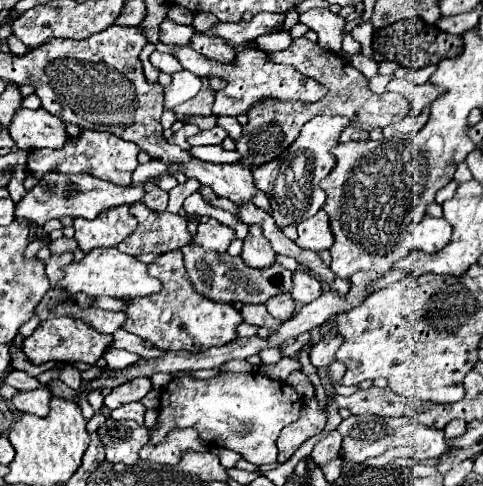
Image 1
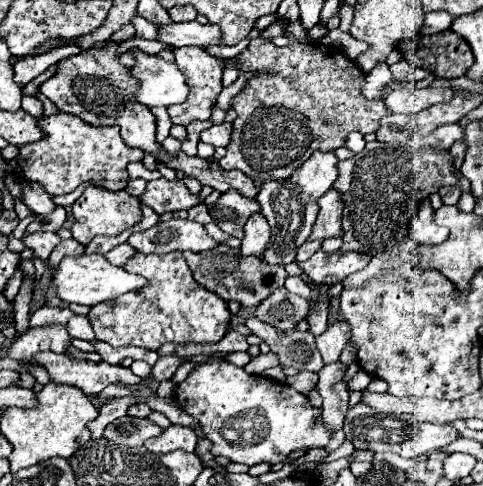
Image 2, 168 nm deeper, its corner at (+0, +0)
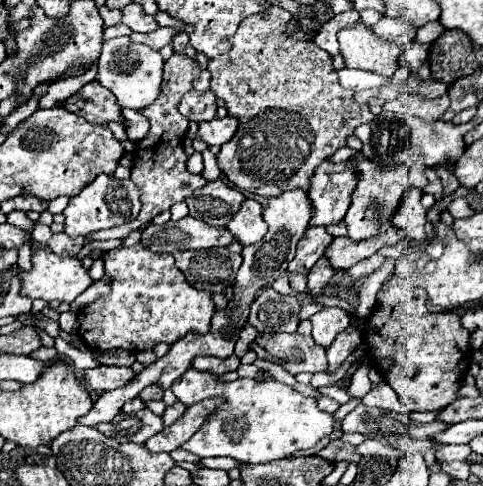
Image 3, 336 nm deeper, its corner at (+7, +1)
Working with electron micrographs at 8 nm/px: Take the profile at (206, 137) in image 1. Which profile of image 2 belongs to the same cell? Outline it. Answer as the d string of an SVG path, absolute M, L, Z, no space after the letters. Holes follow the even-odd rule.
M222 122L222 124L210 126L208 130L202 130L200 140L206 144L212 144L212 146L228 146L230 134L232 134L232 124Z

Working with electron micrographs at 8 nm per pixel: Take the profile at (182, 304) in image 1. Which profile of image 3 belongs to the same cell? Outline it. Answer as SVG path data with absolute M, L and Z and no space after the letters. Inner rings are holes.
M139 243L113 249L105 257L105 273L113 279L111 295L77 313L79 335L91 349L125 349L131 353L153 349L157 343L175 343L185 333L209 333L215 305L211 293L197 291L175 267L169 253L153 253Z

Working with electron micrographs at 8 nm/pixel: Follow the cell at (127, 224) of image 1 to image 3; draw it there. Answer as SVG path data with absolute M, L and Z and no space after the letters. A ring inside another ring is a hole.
M99 175L79 195L75 195L65 207L63 211L65 213L65 233L75 239L79 235L89 235L101 229L123 225L127 221L133 221L139 215L139 209L141 209L139 191L135 189L131 179L121 181L113 175Z

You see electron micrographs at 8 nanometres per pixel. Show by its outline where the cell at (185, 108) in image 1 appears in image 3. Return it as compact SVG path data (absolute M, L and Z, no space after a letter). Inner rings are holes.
M173 53L165 61L165 69L163 71L165 71L163 73L165 81L163 81L161 99L157 99L157 103L141 109L141 113L151 121L151 131L143 141L137 143L135 167L131 169L131 181L137 185L137 189L141 193L141 205L143 205L141 213L131 223L119 225L115 229L103 229L103 231L93 233L93 239L123 239L131 231L139 229L143 223L151 221L161 211L171 209L175 203L181 203L183 199L193 197L197 189L205 187L205 179L201 175L191 175L185 169L187 155L185 153L177 153L177 149L181 149L183 135L187 133L187 125L189 125L189 121L179 113L179 101L187 91L193 89L193 79L201 73L201 65L199 65L199 61L195 61L195 59L191 59L191 57L183 55L183 53Z

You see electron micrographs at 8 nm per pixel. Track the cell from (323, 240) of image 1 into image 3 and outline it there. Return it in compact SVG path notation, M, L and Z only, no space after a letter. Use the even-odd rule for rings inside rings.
M323 161L309 185L309 199L313 201L315 213L311 217L311 227L337 225L351 203L351 193L357 185L355 173L347 163L329 163Z

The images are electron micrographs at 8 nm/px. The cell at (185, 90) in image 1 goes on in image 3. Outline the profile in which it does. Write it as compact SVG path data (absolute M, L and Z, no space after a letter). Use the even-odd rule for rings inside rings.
M117 37L117 39L105 41L97 65L99 65L97 81L103 87L107 87L109 91L113 91L113 95L117 97L117 103L121 107L133 107L133 109L149 107L161 93L163 59L161 59L159 51L155 51L147 45L131 43L129 37Z

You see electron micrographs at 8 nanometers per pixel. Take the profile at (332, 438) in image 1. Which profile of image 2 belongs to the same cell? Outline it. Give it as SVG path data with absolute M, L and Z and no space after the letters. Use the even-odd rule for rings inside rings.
M340 360L334 364L324 366L318 376L318 392L324 398L322 404L322 416L328 426L334 426L334 432L342 428L344 416L348 412L348 386L344 382L346 374L346 364Z

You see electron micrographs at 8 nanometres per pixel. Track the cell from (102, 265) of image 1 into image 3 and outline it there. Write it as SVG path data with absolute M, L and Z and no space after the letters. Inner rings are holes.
M35 251L33 257L33 269L29 273L21 271L21 269L13 269L17 273L17 277L23 283L21 293L31 297L31 299L45 299L45 301L65 301L65 303L73 303L91 283L91 275L89 271L83 267L83 263L77 257L71 255L55 255L51 251Z

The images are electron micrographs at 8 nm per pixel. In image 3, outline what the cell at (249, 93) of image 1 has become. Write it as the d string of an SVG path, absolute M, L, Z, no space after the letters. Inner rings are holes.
M101 7L99 13L101 13L101 17L103 17L103 21L105 21L107 27L121 23L121 11L111 11L111 9L107 9L107 7Z

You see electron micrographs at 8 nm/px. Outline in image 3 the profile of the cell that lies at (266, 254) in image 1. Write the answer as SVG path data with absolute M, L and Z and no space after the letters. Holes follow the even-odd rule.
M245 199L241 209L233 215L233 219L227 223L227 229L233 233L233 237L245 247L253 245L263 239L265 235L265 219L263 219L263 207L255 199Z

